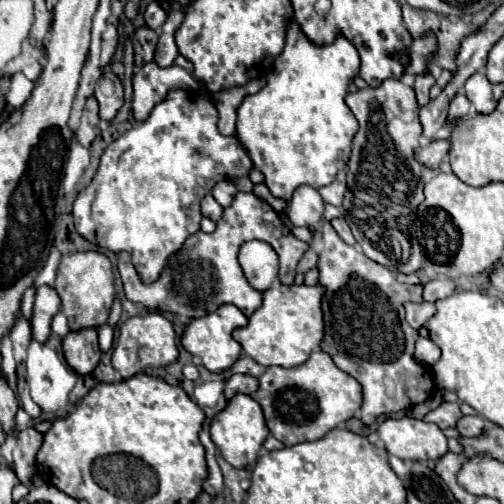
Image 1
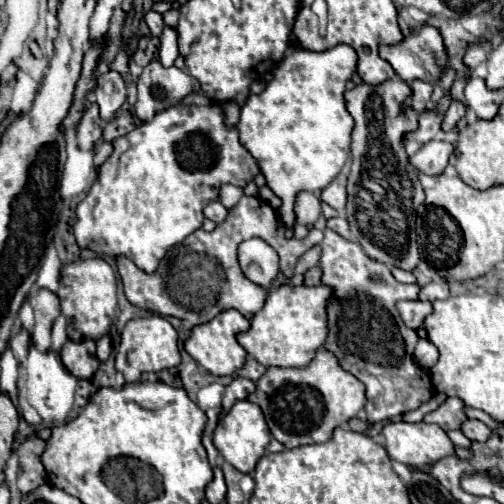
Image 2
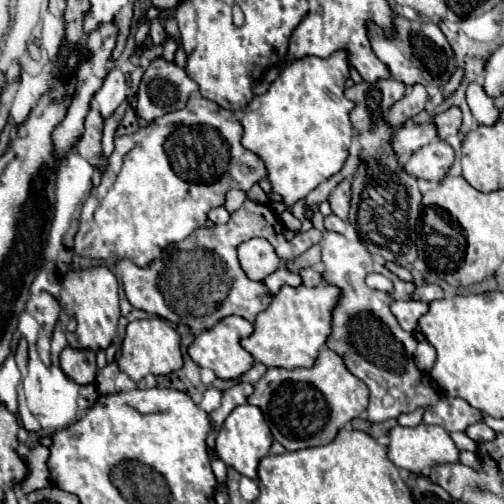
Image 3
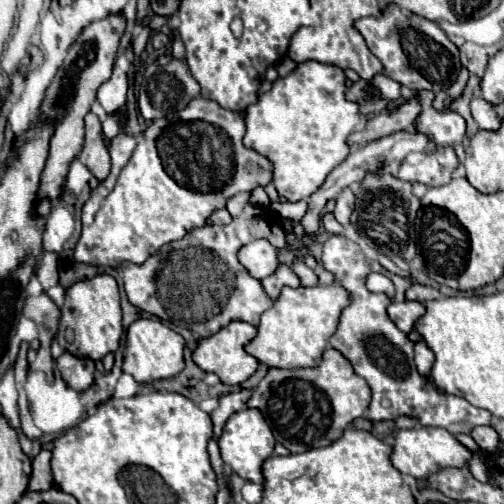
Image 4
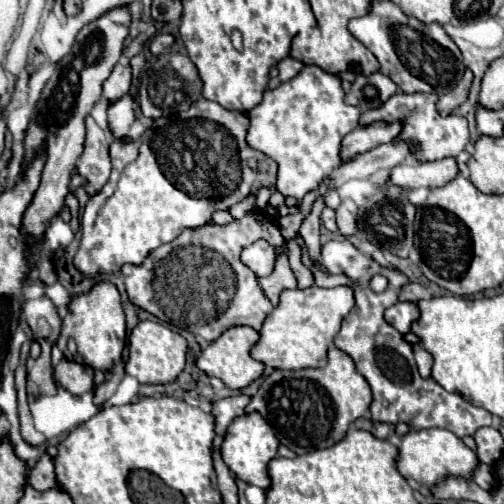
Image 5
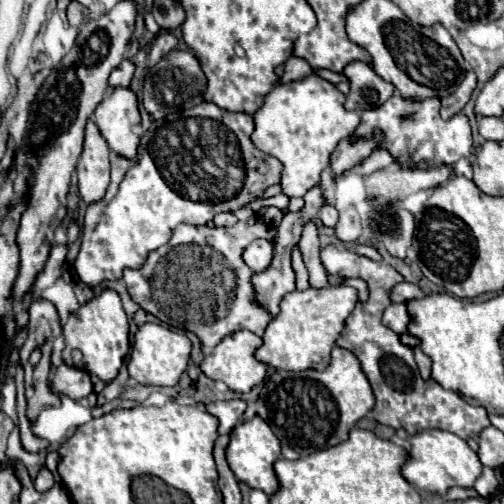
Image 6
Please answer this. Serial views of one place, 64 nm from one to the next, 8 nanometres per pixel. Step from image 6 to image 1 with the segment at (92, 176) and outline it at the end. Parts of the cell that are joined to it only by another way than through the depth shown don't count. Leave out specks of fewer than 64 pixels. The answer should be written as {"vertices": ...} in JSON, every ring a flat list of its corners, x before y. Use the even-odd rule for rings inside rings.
{"vertices":[[88,98,86,100,86,106,84,106,84,114,80,118,80,128,76,132,76,138,78,138,78,142,82,146,90,148,92,140,100,134,98,124,100,124,100,118,98,118,98,102,96,102,96,98]]}

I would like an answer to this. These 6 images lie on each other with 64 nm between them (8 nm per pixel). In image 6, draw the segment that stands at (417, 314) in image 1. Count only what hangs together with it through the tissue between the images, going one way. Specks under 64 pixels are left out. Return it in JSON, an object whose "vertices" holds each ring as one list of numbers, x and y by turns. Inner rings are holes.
{"vertices":[[390,304,384,310,382,324,388,326,396,334,404,334,406,332,406,326,408,326,408,310,406,310,406,304]]}

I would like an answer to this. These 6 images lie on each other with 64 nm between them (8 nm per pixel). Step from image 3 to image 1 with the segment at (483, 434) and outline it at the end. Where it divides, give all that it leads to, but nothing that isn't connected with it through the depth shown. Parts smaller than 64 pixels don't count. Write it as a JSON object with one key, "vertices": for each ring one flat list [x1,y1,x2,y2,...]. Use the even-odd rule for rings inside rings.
{"vertices":[[464,416,458,420,458,432,466,438,472,438,472,436,482,436,484,432,484,420,480,416]]}

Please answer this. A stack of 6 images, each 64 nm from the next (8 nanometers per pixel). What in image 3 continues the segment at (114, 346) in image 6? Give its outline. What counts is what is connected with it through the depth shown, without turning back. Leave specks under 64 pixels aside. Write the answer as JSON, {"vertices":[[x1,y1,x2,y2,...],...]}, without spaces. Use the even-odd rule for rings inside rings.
{"vertices":[[106,266,68,272,62,278,60,306,62,306,60,328,70,348,100,352,112,344,120,318,120,306,118,306,118,280],[66,328,74,328,74,332,68,332]]}

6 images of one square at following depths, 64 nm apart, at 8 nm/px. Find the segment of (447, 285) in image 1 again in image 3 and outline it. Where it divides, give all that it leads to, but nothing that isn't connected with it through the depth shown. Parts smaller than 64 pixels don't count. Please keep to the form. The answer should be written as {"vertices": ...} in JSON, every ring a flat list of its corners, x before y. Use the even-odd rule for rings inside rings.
{"vertices":[[438,284,418,286,412,294,412,300,422,300,422,302,432,302,432,300,438,300,438,298,444,298,444,292]]}

